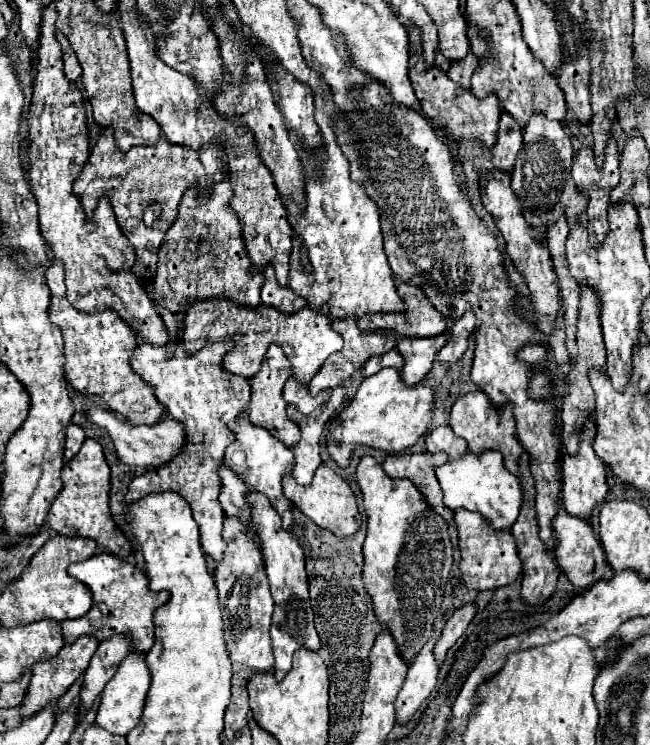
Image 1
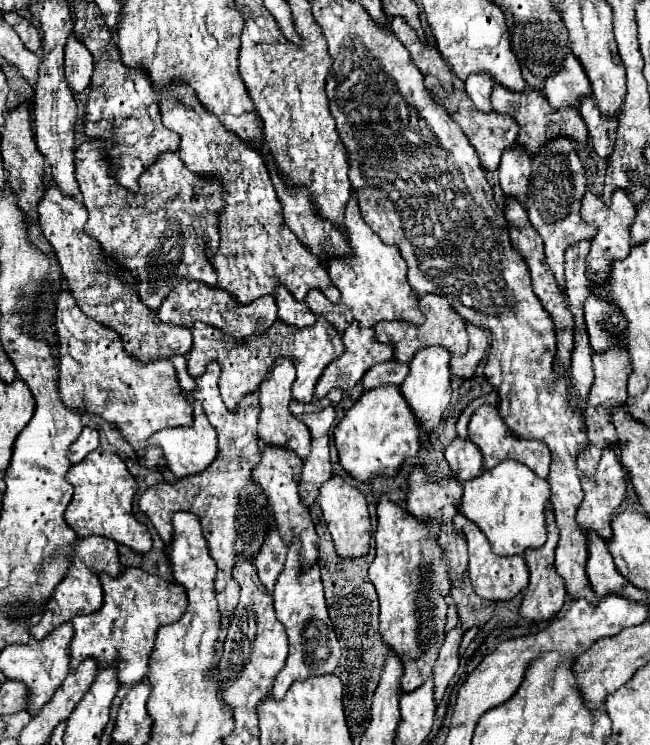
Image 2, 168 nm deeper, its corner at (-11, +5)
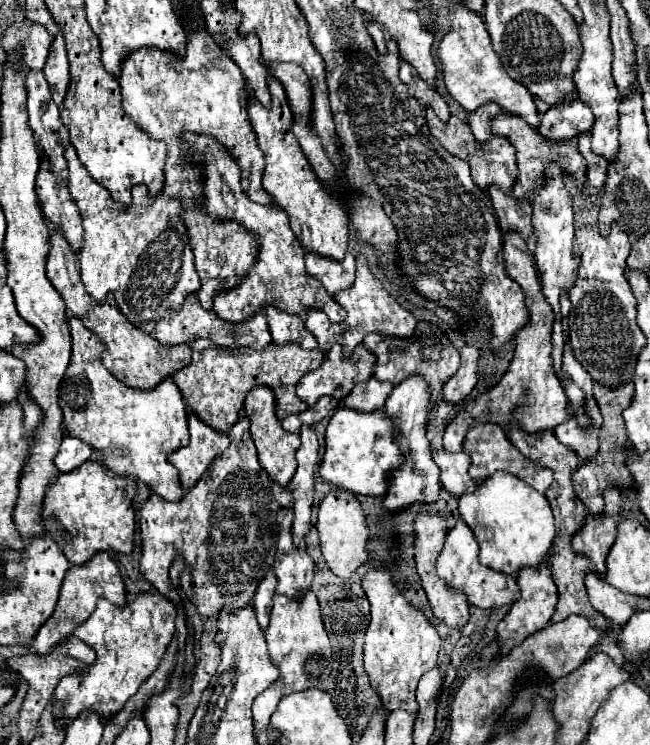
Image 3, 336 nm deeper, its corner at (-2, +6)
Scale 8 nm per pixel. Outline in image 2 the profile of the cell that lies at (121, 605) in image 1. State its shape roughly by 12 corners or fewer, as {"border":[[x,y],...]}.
{"border":[[139,567],[101,573],[103,607],[71,619],[71,667],[147,677],[157,629],[187,607],[181,585]]}

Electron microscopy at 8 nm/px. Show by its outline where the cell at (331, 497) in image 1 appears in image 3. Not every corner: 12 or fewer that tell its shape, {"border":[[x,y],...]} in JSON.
{"border":[[332,490],[318,508],[328,568],[350,578],[370,560],[358,498]]}

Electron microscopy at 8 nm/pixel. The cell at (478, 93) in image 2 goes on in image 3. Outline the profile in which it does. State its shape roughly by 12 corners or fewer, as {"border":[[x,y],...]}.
{"border":[[498,104],[470,114],[470,130],[480,144],[492,136],[490,124],[500,112]]}

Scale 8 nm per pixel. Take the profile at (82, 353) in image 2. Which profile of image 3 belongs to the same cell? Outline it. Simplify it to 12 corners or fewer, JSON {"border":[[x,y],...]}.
{"border":[[68,318],[66,434],[110,472],[180,502],[168,462],[190,442],[170,378],[150,392],[102,366],[102,342]]}

